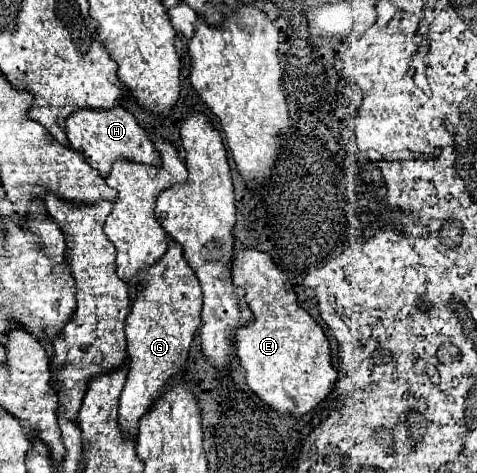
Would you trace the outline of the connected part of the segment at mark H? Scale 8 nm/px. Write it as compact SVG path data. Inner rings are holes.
M117 104L109 110L93 110L93 108L79 108L75 110L67 122L65 122L65 134L71 142L73 148L83 150L85 160L99 170L99 174L105 178L105 174L109 174L111 164L119 158L125 160L133 160L133 162L145 162L145 164L159 164L159 154L153 148L151 140L147 138L145 130L137 124L135 116L123 106Z

